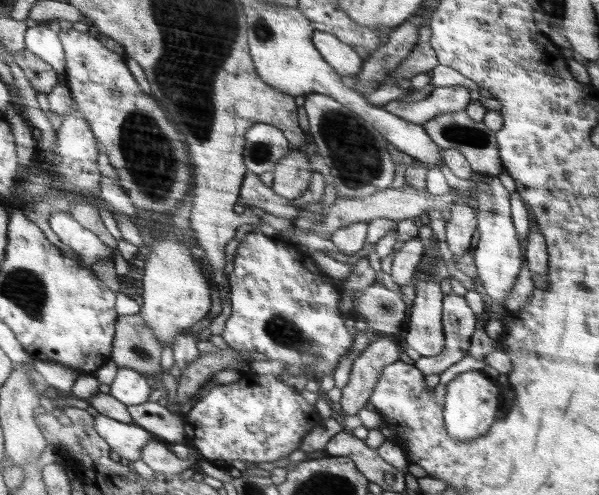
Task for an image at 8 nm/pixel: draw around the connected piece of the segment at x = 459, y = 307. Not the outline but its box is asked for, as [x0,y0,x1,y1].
[415,292,476,376]

